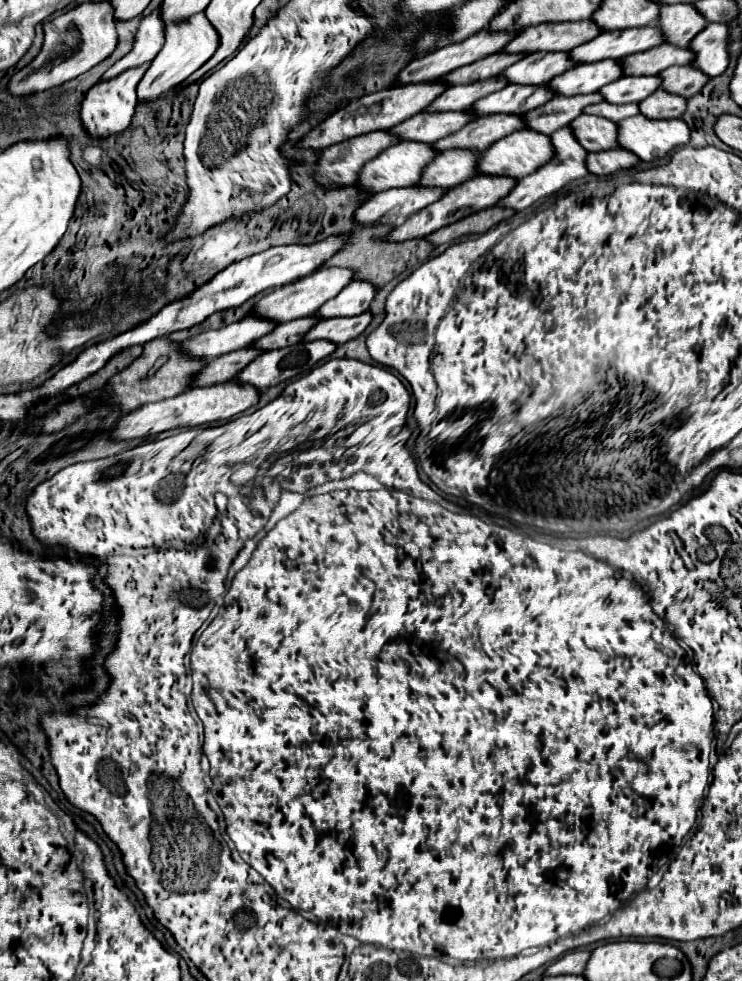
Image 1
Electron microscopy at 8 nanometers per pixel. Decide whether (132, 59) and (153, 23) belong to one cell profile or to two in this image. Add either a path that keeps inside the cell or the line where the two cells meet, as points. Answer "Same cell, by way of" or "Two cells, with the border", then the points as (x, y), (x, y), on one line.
Same cell, by way of (146, 43)

